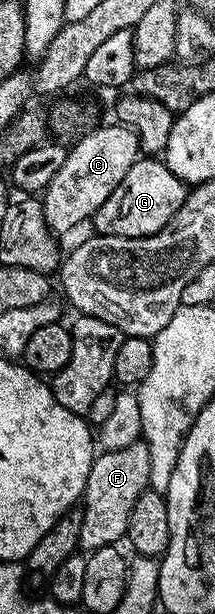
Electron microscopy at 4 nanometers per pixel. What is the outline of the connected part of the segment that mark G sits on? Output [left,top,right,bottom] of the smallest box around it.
[93,158,188,238]

